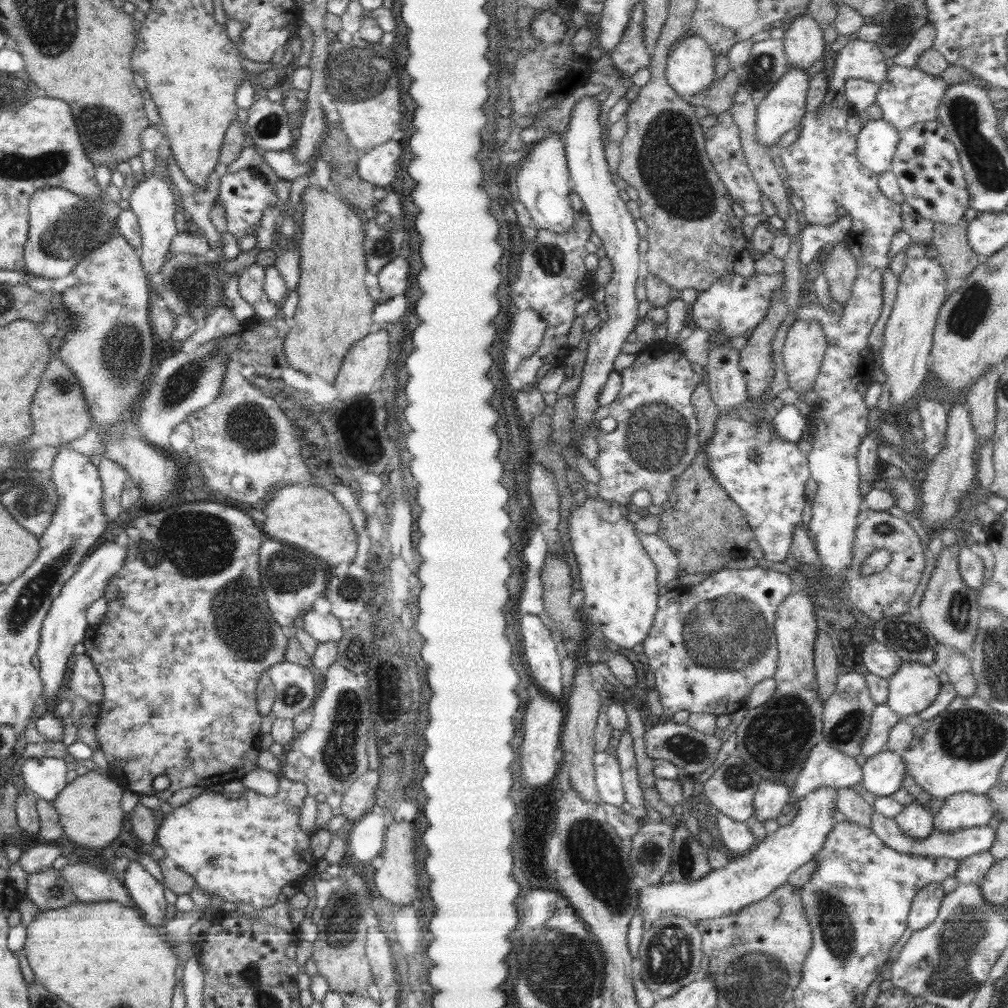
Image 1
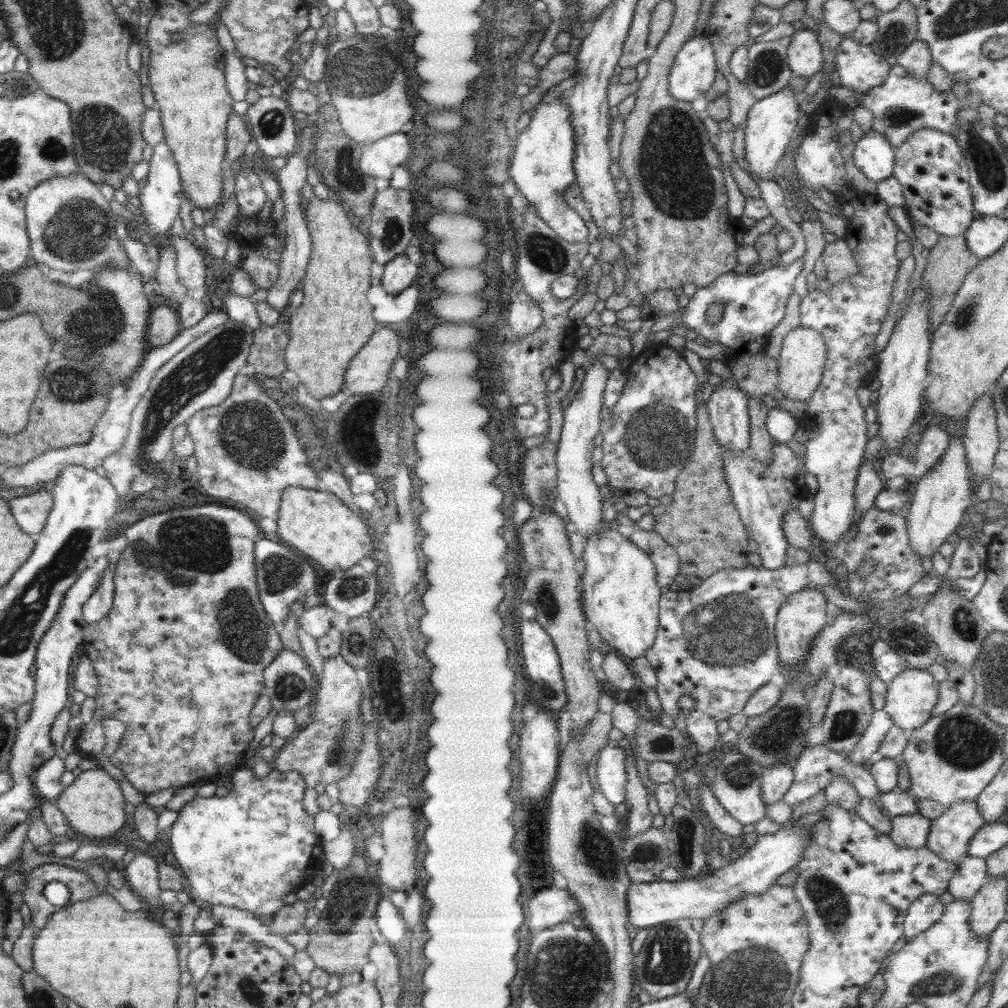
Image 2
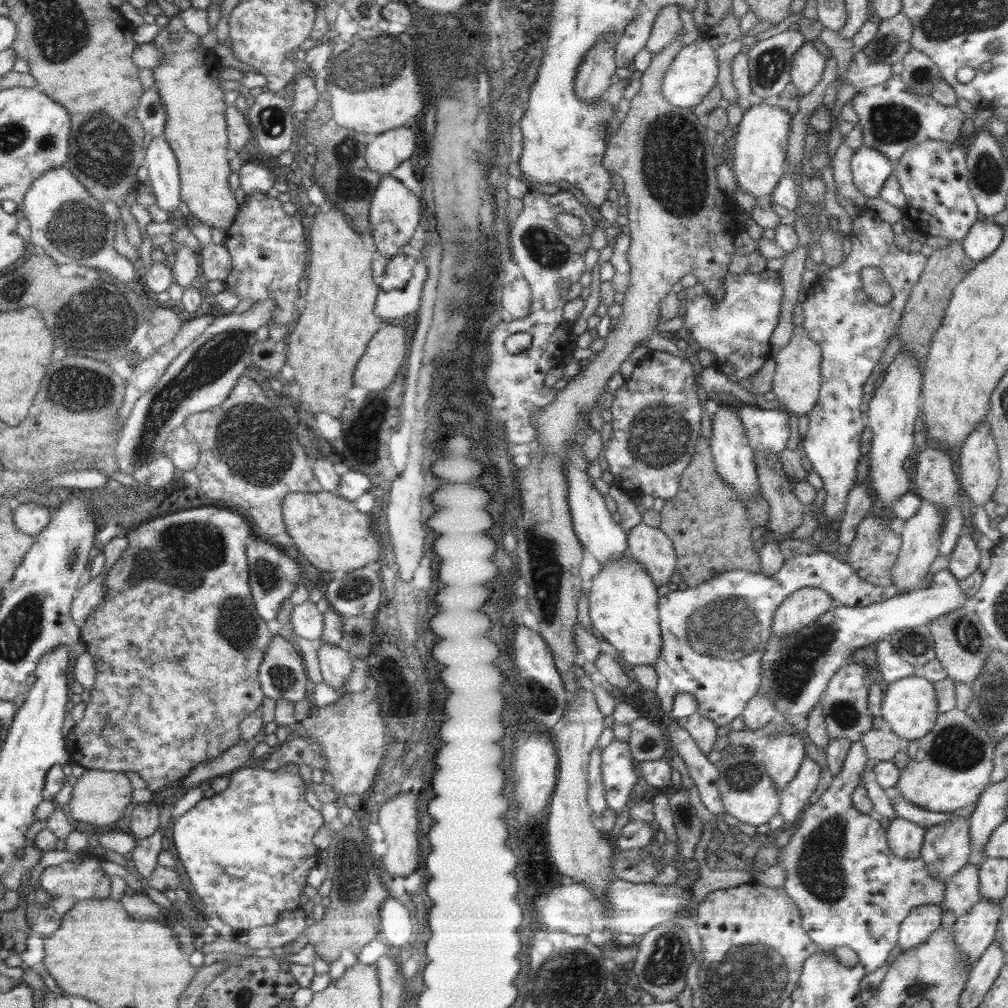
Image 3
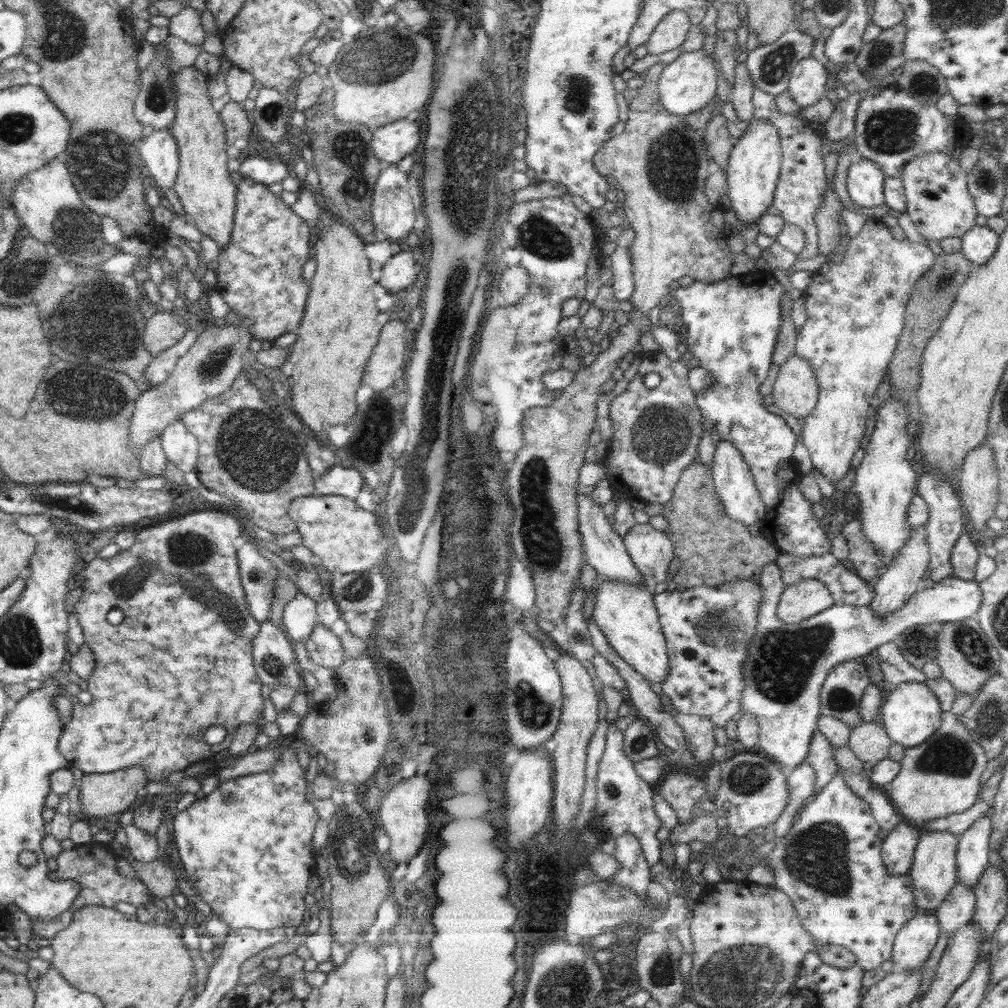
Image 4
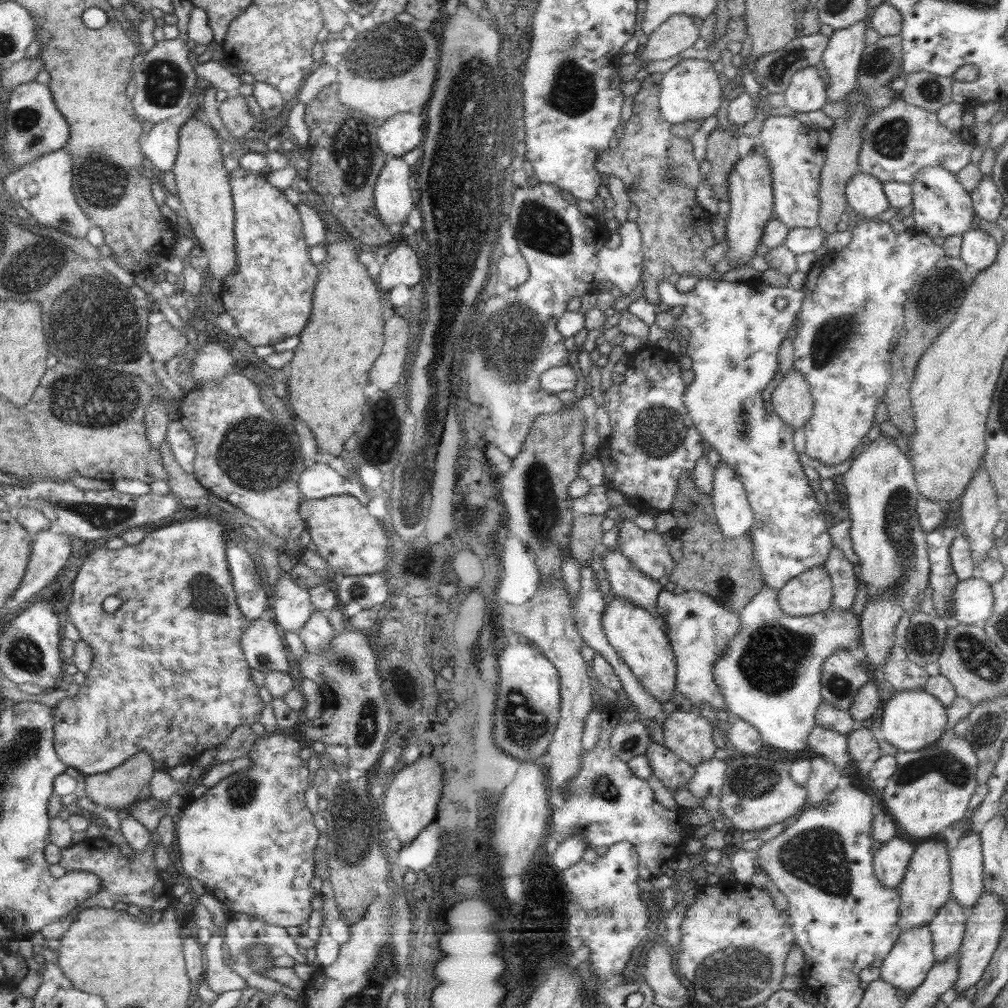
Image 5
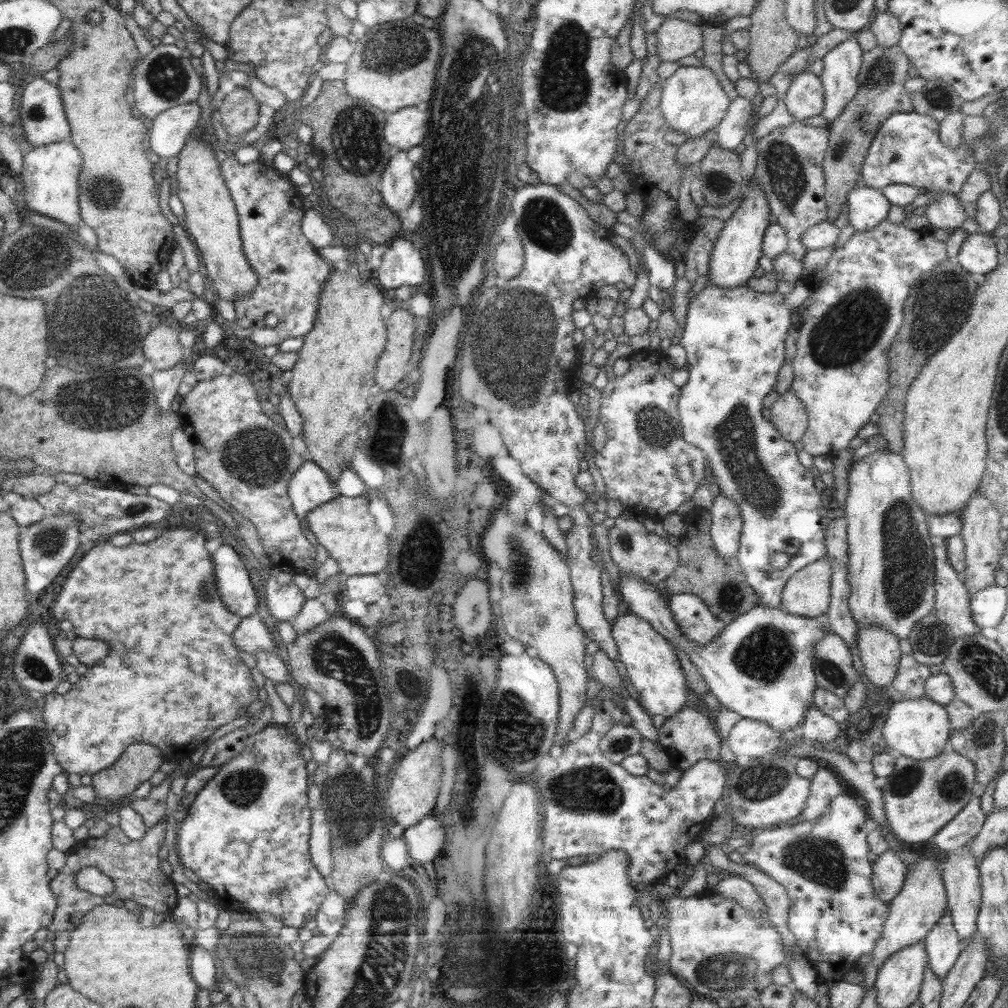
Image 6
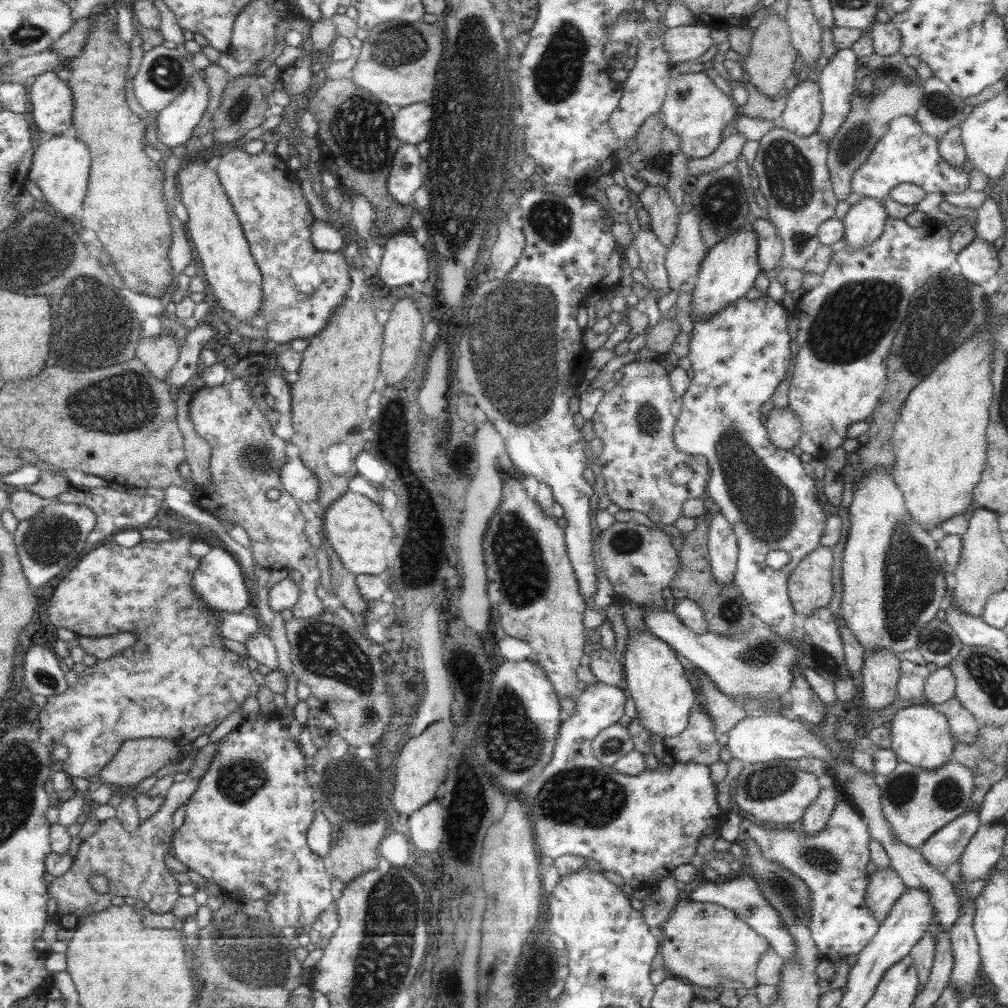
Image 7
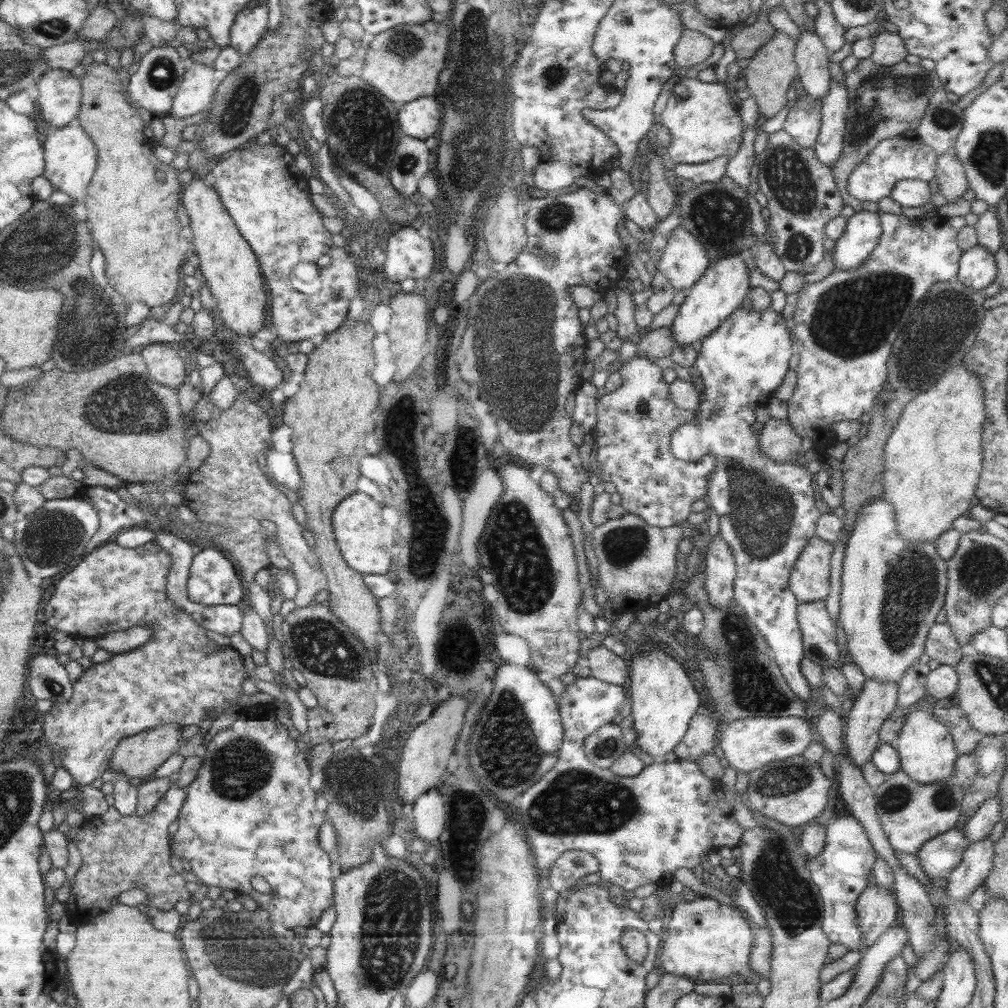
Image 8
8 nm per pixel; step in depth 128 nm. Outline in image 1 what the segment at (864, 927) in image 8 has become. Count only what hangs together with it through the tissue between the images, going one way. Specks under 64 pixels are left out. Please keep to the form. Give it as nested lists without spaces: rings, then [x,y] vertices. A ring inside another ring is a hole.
[[[919,803],[904,806],[902,812],[893,820],[899,830],[909,838],[926,840],[933,832],[933,812],[925,810]]]

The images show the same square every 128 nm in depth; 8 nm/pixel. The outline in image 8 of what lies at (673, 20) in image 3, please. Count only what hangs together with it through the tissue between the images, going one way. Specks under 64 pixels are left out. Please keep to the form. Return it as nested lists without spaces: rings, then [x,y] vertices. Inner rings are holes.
[[[686,29],[682,32],[678,44],[674,46],[674,58],[679,68],[693,67],[704,62],[714,52],[716,43],[704,33]]]

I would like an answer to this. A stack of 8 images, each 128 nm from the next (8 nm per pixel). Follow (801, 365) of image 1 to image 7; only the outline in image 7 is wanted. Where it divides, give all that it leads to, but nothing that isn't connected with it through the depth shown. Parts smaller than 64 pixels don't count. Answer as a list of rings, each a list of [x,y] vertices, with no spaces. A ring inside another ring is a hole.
[[[789,407],[774,409],[768,414],[765,423],[768,432],[768,440],[780,448],[780,450],[797,450],[799,438],[802,434],[801,422]]]

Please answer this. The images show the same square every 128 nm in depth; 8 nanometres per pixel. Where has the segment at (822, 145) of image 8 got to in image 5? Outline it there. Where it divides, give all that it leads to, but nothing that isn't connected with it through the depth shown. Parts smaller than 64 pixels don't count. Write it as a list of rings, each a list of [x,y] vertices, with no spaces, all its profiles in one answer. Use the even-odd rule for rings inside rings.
[[[868,21],[856,22],[844,29],[834,29],[824,50],[822,62],[828,71],[827,100],[842,102],[858,88],[858,72],[867,44],[864,36]]]

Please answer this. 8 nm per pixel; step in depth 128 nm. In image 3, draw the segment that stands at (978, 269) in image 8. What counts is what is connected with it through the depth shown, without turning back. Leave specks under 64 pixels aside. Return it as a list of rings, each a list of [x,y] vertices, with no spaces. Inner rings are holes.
[[[992,218],[976,221],[962,240],[964,252],[976,263],[988,258],[1002,243],[1004,230]]]

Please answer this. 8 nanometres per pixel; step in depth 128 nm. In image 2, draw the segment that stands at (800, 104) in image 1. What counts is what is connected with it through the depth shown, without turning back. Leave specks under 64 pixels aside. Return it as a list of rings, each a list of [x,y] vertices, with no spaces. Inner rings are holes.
[[[788,85],[766,98],[757,100],[750,107],[745,125],[744,158],[754,176],[758,176],[760,180],[780,181],[780,158],[785,155],[790,141],[795,135],[798,118],[800,118],[798,96]]]

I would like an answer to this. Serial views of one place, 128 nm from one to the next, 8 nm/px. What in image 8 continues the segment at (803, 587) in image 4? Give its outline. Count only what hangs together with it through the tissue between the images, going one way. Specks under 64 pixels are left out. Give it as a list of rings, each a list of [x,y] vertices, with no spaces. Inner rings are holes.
[[[818,535],[810,538],[789,576],[790,590],[799,602],[825,600],[830,592],[830,560],[833,543]]]

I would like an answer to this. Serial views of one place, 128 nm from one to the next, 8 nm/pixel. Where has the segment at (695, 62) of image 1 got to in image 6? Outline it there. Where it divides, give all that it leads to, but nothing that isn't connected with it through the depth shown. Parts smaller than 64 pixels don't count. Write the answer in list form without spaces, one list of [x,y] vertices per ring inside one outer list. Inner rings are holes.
[[[680,66],[664,80],[660,100],[660,110],[668,126],[692,140],[714,132],[731,104],[716,75],[706,66]]]

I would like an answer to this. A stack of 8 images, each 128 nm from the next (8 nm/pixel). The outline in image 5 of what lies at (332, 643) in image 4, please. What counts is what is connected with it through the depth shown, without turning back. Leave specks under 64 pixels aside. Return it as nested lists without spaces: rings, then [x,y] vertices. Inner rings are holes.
[[[313,608],[312,615],[306,624],[297,631],[297,634],[304,643],[306,651],[318,653],[318,651],[330,647],[330,639],[333,638],[334,632],[328,614]]]

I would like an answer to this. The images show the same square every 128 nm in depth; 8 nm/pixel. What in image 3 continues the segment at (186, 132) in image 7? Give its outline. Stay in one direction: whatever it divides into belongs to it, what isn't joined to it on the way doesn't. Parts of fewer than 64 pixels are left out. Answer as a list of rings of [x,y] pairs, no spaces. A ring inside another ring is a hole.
[[[156,135],[152,138],[150,146],[145,149],[145,167],[148,170],[148,181],[147,184],[151,188],[151,192],[154,194],[156,201],[155,203],[168,213],[172,213],[178,210],[181,196],[181,184],[179,177],[178,159],[174,154],[174,151],[170,147],[170,144],[165,140],[164,135]]]

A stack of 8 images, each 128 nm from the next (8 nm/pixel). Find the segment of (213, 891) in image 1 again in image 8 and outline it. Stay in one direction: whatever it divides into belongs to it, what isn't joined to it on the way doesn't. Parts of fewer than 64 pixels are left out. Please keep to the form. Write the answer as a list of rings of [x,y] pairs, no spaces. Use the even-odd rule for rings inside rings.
[[[245,710],[242,711],[236,718],[236,721],[230,724],[230,727],[224,731],[219,731],[206,744],[206,753],[203,756],[202,765],[198,769],[196,779],[186,788],[186,798],[178,816],[178,832],[172,836],[171,850],[173,854],[180,860],[184,859],[190,862],[191,872],[194,873],[202,881],[203,884],[209,887],[220,887],[221,889],[230,889],[236,893],[245,893],[250,895],[258,904],[259,908],[263,908],[270,914],[270,918],[274,921],[280,921],[286,928],[297,931],[303,931],[307,927],[314,927],[316,922],[320,920],[320,916],[330,904],[333,904],[333,878],[332,866],[330,866],[330,858],[328,854],[320,848],[318,842],[318,830],[324,824],[326,816],[316,808],[316,804],[320,801],[314,791],[310,787],[310,753],[303,752],[296,746],[296,741],[290,738],[286,725],[276,719],[275,712],[266,712],[259,716],[248,716]],[[254,876],[262,876],[270,886],[272,886],[273,894],[261,894],[252,888],[252,878]]]

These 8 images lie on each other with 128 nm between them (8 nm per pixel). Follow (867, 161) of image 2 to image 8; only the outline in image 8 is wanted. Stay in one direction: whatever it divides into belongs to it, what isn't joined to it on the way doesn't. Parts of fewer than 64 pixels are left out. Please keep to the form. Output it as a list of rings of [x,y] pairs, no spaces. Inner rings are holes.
[[[860,210],[847,220],[845,231],[833,251],[834,266],[842,270],[858,268],[876,248],[882,236],[877,212]]]

